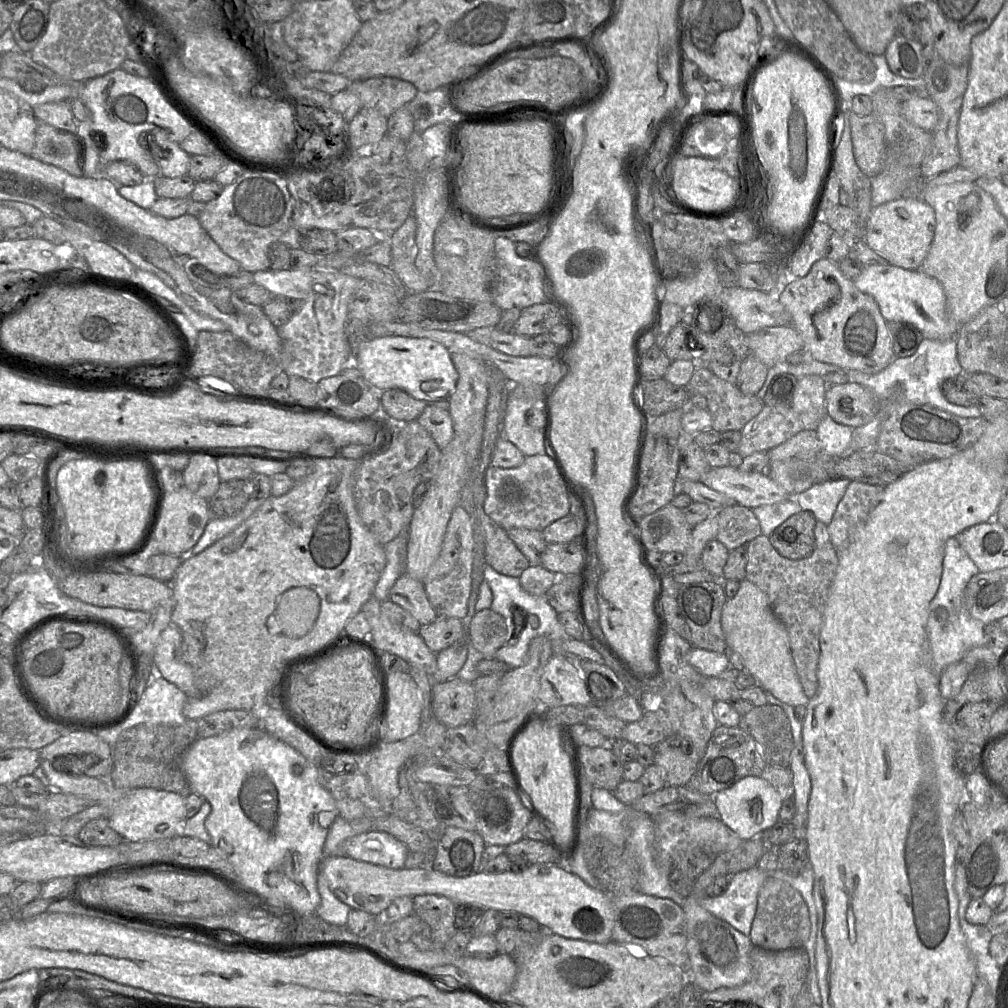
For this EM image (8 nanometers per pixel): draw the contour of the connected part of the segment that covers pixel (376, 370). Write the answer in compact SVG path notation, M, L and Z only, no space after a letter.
M377 337L362 343L354 352L352 362L377 391L400 389L427 403L449 400L458 380L451 353L441 343L428 338Z

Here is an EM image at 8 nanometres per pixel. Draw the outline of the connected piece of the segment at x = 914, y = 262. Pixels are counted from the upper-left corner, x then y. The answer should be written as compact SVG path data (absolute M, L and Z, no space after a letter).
M921 198L895 199L872 210L864 242L891 265L917 270L926 258L936 228L935 212Z

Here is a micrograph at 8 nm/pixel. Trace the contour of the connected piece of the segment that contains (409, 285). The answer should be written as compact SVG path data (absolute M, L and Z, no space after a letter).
M411 213L404 223L390 233L391 268L409 292L422 293L435 288L416 268L416 219Z

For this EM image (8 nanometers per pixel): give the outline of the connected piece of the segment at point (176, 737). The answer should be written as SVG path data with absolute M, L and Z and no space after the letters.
M187 720L180 726L138 725L123 731L113 748L113 785L123 790L155 788L183 797L189 795L191 789L180 767L180 758L198 738L196 721Z

